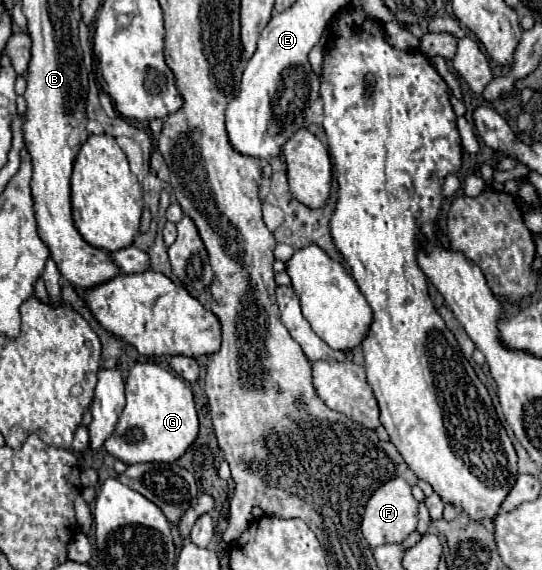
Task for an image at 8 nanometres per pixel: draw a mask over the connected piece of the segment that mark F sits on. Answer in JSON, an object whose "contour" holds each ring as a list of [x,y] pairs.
{"contour":[[[403,477],[391,479],[385,485],[381,485],[369,499],[361,521],[361,531],[369,547],[375,549],[377,545],[385,543],[401,543],[415,529],[417,529],[417,501],[411,495],[411,485]]]}

